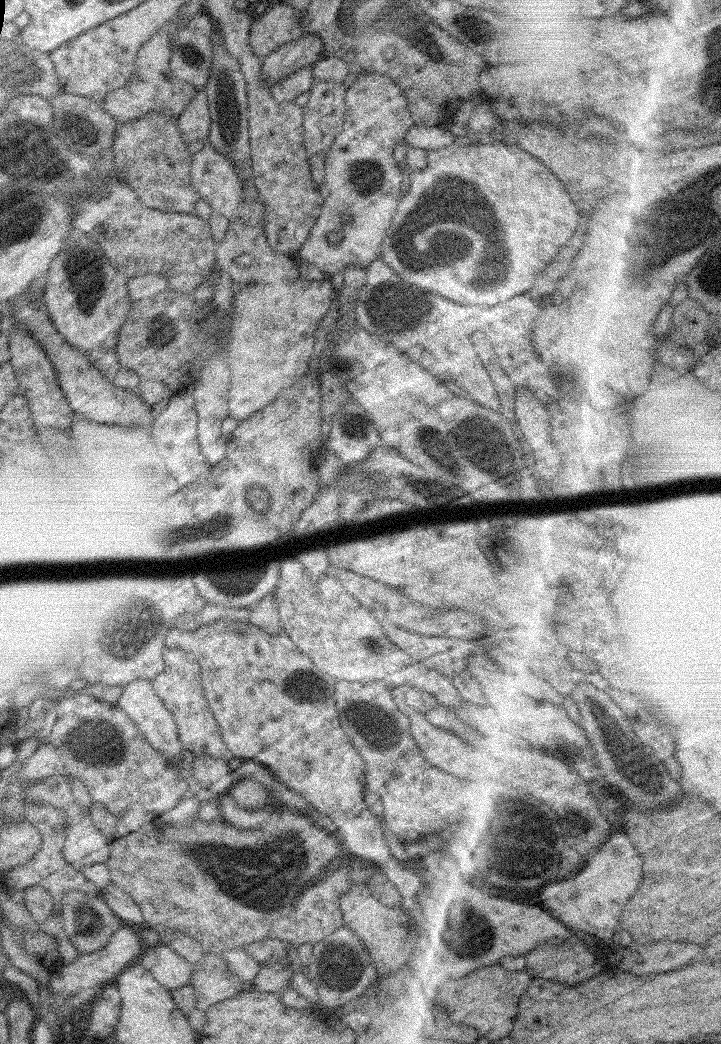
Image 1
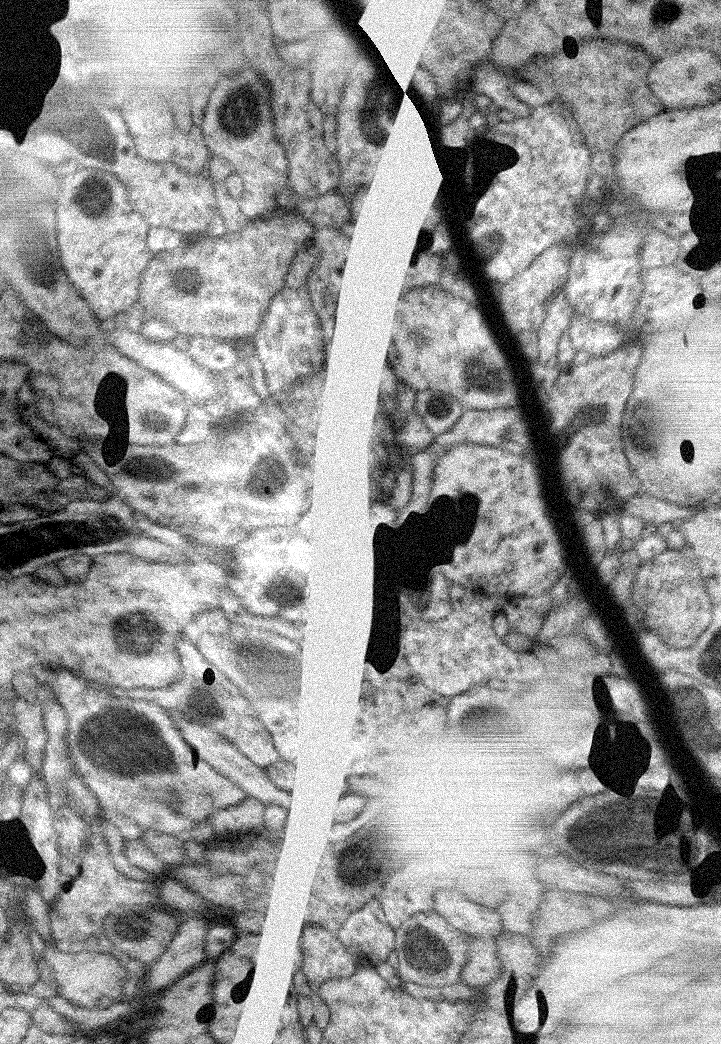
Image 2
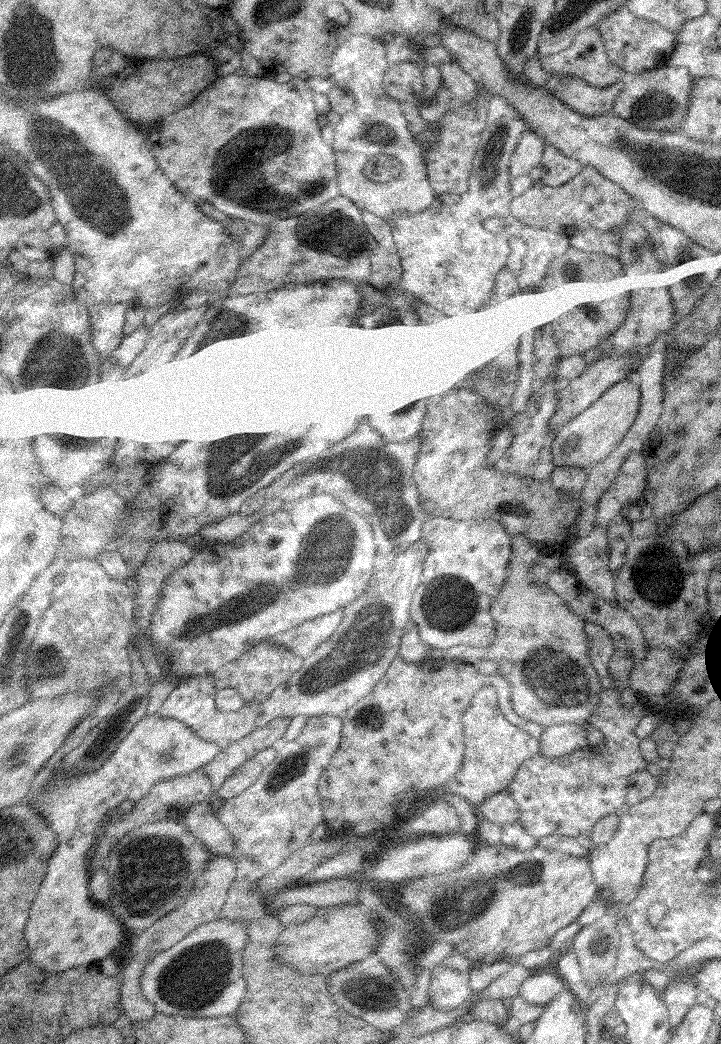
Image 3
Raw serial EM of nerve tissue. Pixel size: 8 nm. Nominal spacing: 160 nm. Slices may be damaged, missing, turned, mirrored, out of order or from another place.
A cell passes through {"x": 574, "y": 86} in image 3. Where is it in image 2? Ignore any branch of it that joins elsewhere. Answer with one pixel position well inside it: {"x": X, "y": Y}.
{"x": 149, "y": 118}

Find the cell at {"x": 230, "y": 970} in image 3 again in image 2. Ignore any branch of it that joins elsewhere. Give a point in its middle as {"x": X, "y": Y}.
{"x": 633, "y": 939}

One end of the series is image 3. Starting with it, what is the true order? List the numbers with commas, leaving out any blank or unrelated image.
3, 1, 2

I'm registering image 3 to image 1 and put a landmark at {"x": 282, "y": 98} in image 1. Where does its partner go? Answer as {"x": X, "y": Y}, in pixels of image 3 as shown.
{"x": 454, "y": 69}

